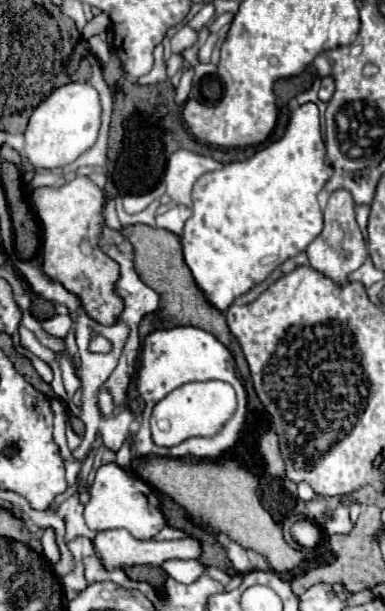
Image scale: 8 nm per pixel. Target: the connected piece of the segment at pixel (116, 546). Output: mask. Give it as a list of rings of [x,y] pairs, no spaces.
[[[104,530],[96,536],[96,550],[100,552],[100,558],[108,568],[116,566],[136,566],[136,564],[156,564],[160,566],[166,560],[172,558],[200,558],[202,546],[196,538],[182,538],[182,540],[170,540],[170,542],[156,542],[156,540],[134,540],[126,530]]]

